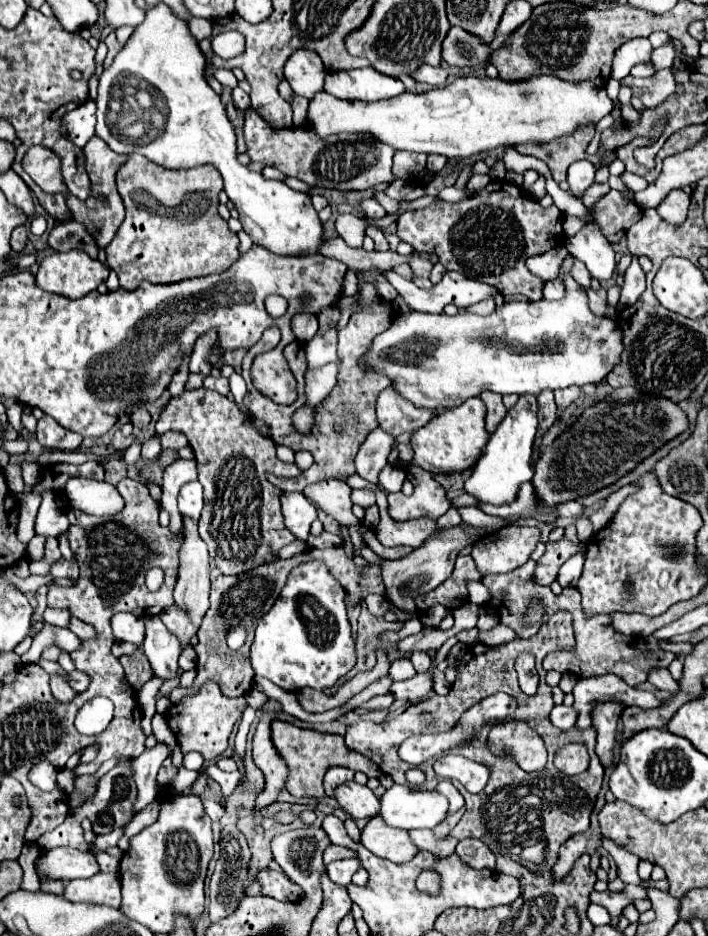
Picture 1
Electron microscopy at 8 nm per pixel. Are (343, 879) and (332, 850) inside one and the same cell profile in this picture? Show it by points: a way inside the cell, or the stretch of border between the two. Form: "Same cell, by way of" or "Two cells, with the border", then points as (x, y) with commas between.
Two cells, with the border (326, 865), (329, 865), (331, 862), (334, 862), (335, 860), (358, 858)

